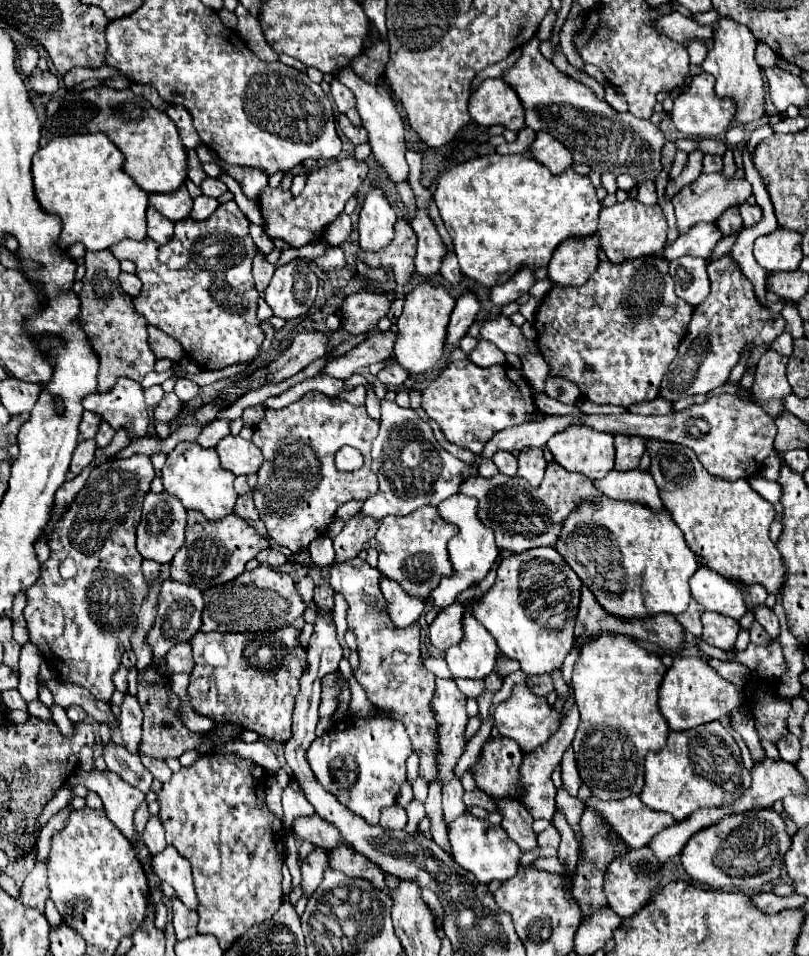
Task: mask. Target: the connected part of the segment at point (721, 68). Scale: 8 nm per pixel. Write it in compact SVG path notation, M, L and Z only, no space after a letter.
M720 16L714 24L714 38L712 38L712 48L708 50L706 60L700 64L700 68L708 74L712 74L716 78L716 94L718 96L730 96L736 100L736 122L744 124L744 122L752 122L765 116L769 117L769 123L775 125L781 121L780 117L776 115L769 115L764 112L764 80L762 80L762 70L758 68L756 60L754 60L754 50L758 40L754 38L754 34L742 26L736 24L734 18L726 18Z

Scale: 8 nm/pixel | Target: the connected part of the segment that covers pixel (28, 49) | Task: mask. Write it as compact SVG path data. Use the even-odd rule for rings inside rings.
M22 46L20 54L18 54L18 62L20 62L20 70L24 76L30 76L32 70L38 64L38 52L34 46Z

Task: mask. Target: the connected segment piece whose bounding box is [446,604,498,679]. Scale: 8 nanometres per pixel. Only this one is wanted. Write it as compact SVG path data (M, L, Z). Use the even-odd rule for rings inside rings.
M466 604L464 638L460 644L446 650L446 662L456 678L484 678L496 666L498 646L490 632L470 614Z

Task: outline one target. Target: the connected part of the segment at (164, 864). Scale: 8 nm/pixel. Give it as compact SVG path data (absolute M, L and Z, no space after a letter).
M168 846L162 854L154 856L154 872L160 880L168 882L176 890L178 898L184 902L188 910L198 910L198 898L194 892L190 862L182 858L172 846Z

